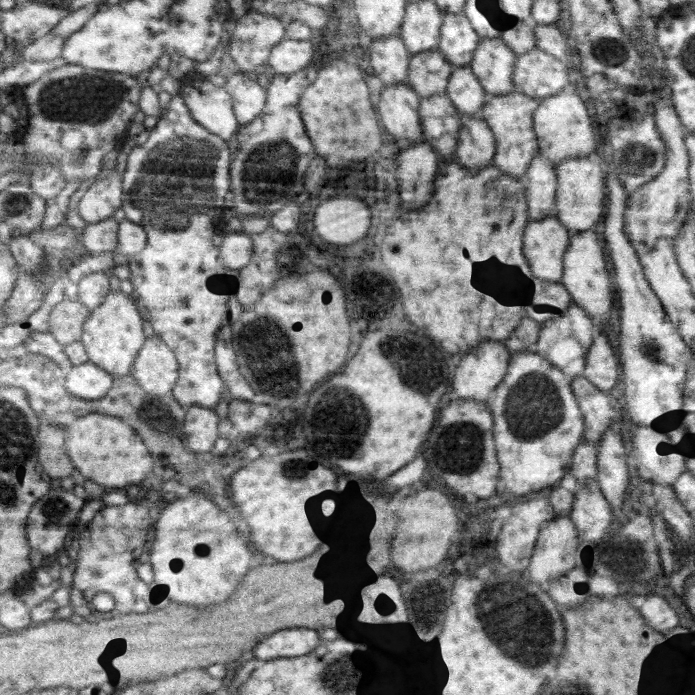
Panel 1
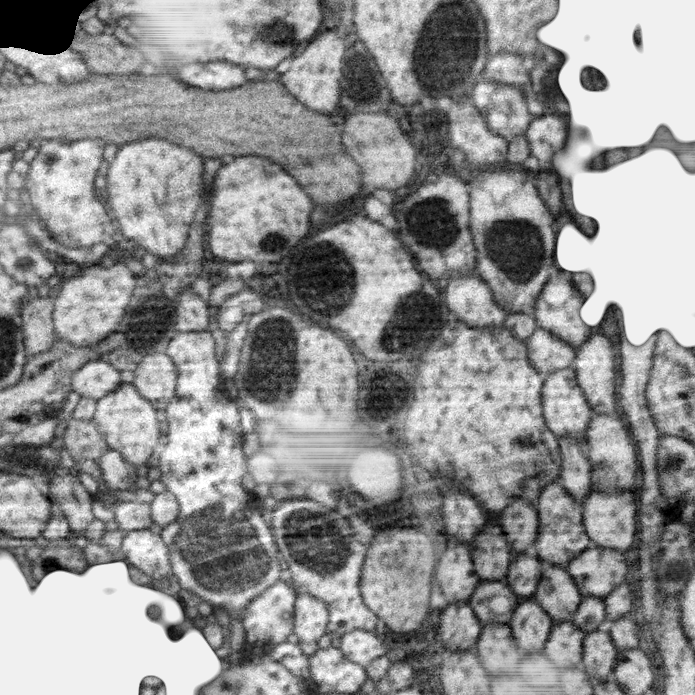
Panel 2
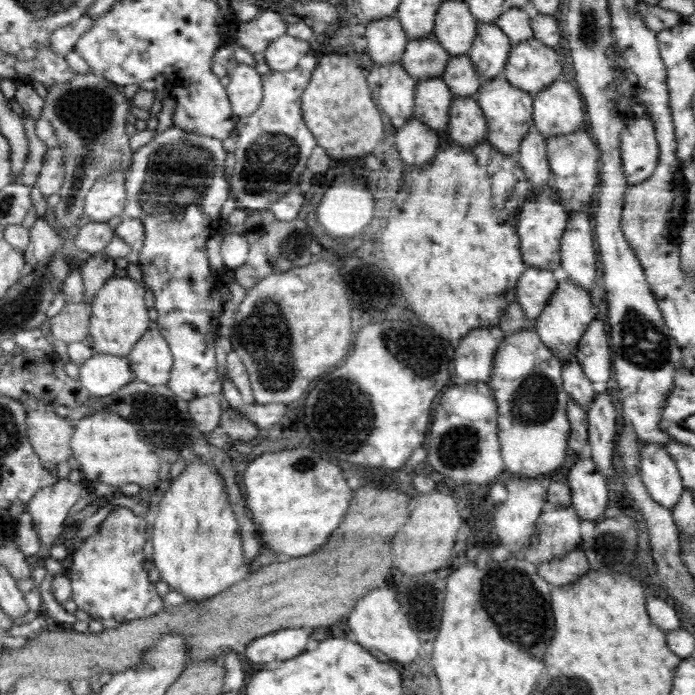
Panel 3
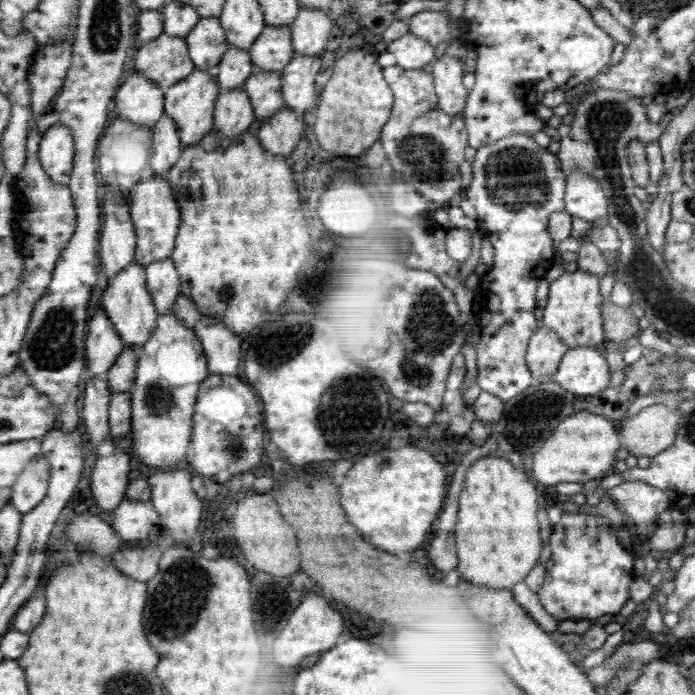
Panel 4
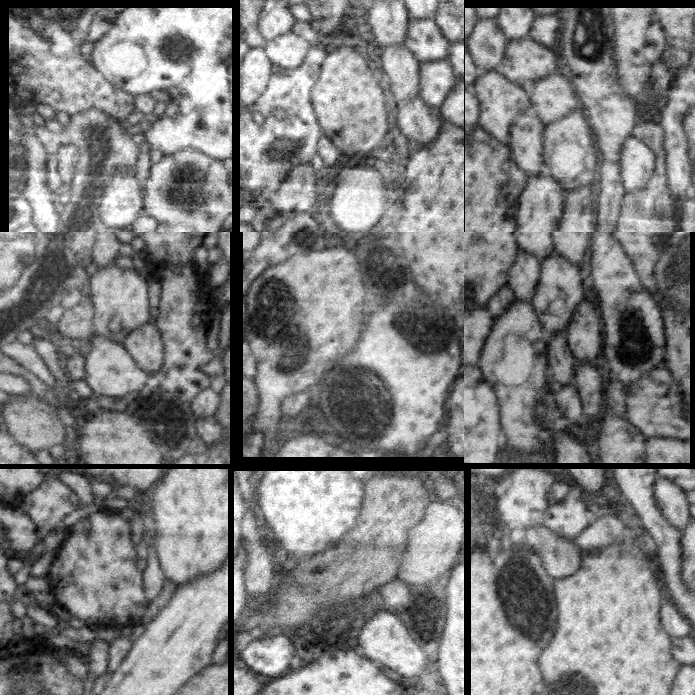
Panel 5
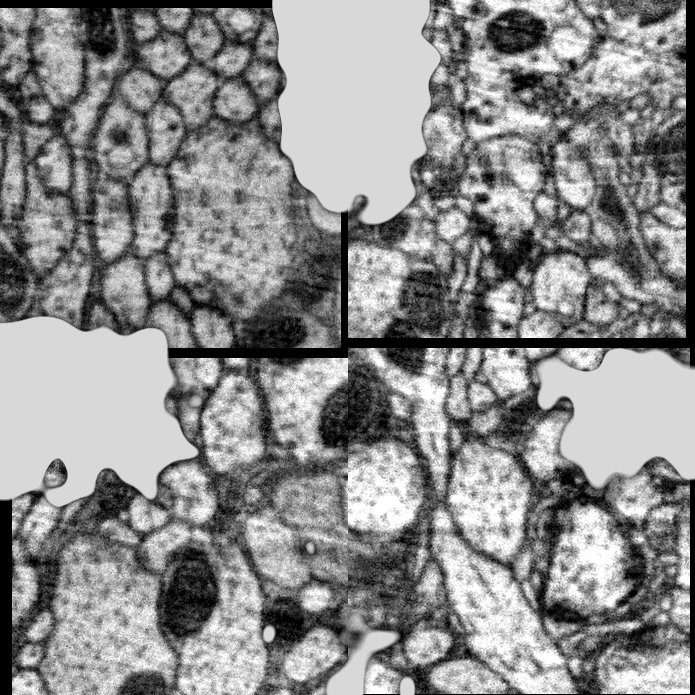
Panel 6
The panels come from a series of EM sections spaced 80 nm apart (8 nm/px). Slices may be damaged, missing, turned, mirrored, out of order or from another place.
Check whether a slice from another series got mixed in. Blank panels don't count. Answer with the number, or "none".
none

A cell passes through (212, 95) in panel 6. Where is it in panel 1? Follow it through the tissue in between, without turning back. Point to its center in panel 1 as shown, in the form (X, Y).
(508, 117)

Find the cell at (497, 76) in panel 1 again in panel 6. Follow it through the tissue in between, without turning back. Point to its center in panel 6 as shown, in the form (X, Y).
(205, 37)

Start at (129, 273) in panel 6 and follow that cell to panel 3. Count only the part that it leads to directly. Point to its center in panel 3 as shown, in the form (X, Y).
(563, 320)

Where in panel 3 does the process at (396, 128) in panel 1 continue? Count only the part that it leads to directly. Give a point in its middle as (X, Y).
(395, 88)

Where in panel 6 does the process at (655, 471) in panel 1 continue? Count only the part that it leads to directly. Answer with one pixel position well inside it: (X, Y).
(45, 516)

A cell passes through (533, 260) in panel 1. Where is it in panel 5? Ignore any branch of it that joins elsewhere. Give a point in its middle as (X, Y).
(539, 207)

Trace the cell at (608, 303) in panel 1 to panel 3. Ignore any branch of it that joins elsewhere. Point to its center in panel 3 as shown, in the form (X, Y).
(576, 250)

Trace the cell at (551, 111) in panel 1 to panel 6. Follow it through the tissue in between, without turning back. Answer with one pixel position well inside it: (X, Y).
(142, 90)

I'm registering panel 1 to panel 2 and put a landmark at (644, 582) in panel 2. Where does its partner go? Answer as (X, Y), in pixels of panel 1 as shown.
(577, 48)

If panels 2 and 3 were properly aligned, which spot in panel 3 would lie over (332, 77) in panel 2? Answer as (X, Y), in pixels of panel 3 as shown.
(397, 614)

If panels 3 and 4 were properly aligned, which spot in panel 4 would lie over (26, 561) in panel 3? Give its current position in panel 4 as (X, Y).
(668, 561)

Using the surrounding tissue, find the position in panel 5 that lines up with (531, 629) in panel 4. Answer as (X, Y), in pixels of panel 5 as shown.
(159, 634)

